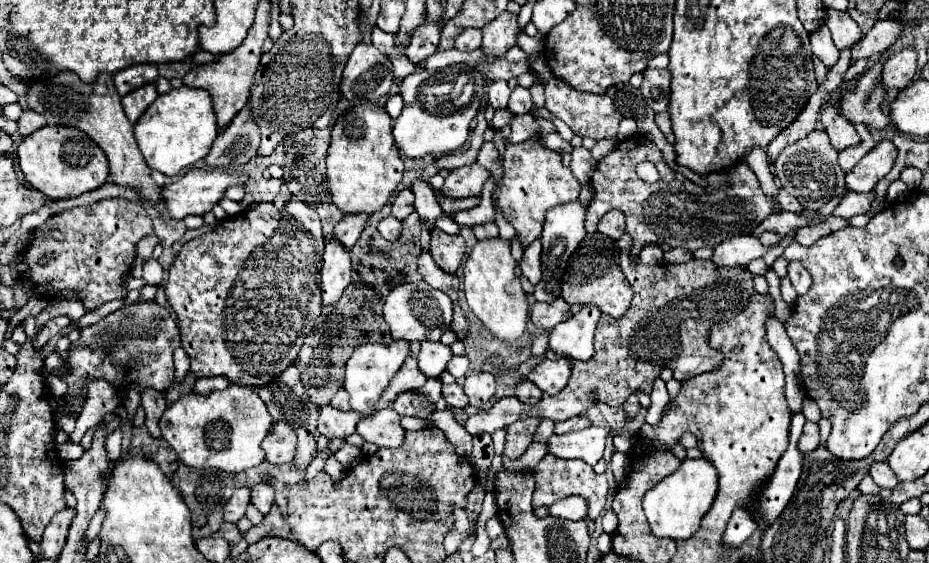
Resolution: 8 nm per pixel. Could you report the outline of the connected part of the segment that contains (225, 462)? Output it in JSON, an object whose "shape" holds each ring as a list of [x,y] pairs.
{"shape":[[[228,386],[208,398],[188,392],[178,402],[170,404],[160,420],[162,438],[178,454],[182,464],[196,470],[214,468],[228,474],[244,472],[264,460],[260,444],[270,426],[272,416],[264,402],[260,402],[260,396],[246,386]]]}

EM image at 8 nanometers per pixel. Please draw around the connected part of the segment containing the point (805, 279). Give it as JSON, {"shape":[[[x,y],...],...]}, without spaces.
{"shape":[[[790,262],[788,264],[788,276],[792,280],[792,286],[798,294],[806,294],[810,284],[812,284],[812,278],[808,274],[808,270],[804,266],[800,266],[802,262]]]}

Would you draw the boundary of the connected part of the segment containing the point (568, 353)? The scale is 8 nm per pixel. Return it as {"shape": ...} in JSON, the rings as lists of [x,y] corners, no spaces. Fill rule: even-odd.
{"shape":[[[584,306],[570,320],[560,322],[550,332],[550,350],[572,360],[590,360],[594,356],[594,330],[600,318],[596,306]]]}

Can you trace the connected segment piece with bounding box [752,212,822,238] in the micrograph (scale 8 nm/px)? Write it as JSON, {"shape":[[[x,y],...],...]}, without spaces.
{"shape":[[[782,212],[778,216],[770,216],[768,220],[764,220],[752,234],[760,236],[764,230],[774,230],[780,238],[784,238],[790,230],[794,228],[802,228],[802,226],[808,226],[808,224],[820,224],[822,220],[814,220],[814,222],[808,222],[806,218],[802,218],[800,214],[792,214],[792,212]]]}

